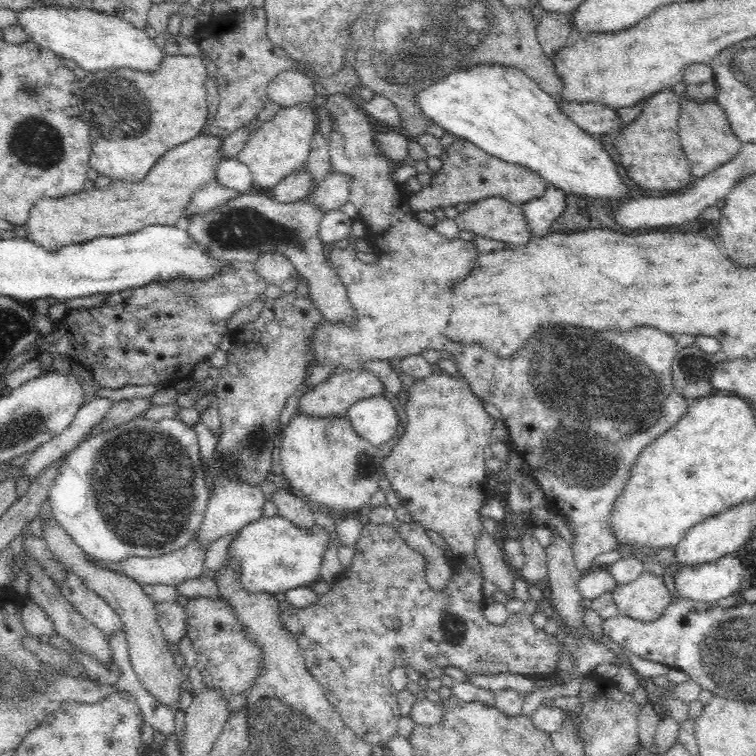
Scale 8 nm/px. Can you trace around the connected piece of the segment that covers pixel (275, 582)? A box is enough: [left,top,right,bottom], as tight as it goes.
[226,515,334,595]

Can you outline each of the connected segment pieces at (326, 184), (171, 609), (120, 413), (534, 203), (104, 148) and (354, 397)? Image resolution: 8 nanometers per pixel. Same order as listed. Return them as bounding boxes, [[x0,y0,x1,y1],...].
[[307,172,351,213],[154,601,187,645],[88,398,152,436],[522,185,566,237],[78,54,208,183],[296,368,385,418]]

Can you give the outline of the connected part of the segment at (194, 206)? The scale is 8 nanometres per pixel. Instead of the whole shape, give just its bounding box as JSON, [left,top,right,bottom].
[183,180,242,220]

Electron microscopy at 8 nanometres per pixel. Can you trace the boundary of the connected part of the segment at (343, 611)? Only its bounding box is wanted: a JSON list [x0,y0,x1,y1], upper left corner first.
[280,524,560,746]

